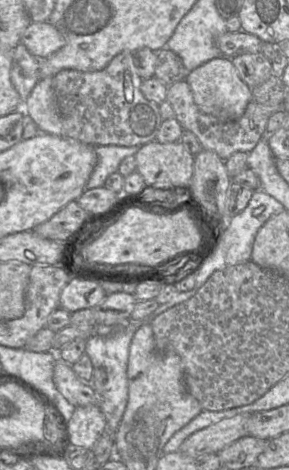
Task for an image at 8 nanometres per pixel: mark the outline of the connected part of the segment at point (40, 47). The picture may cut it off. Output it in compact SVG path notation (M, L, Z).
M31 22L23 32L20 43L33 56L48 58L65 45L65 40L60 32L49 22Z

